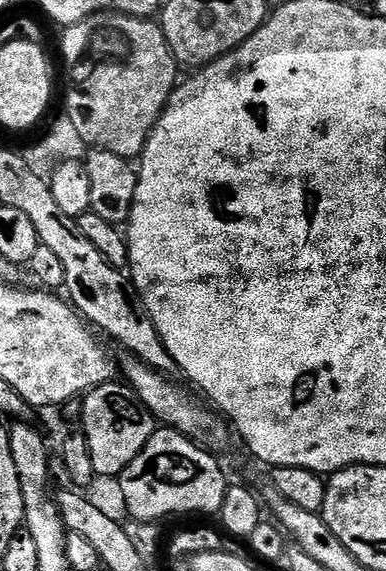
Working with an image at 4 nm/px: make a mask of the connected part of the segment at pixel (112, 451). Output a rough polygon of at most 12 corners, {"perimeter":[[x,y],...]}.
{"perimeter":[[130,386],[82,403],[96,476],[122,475],[157,430]]}

